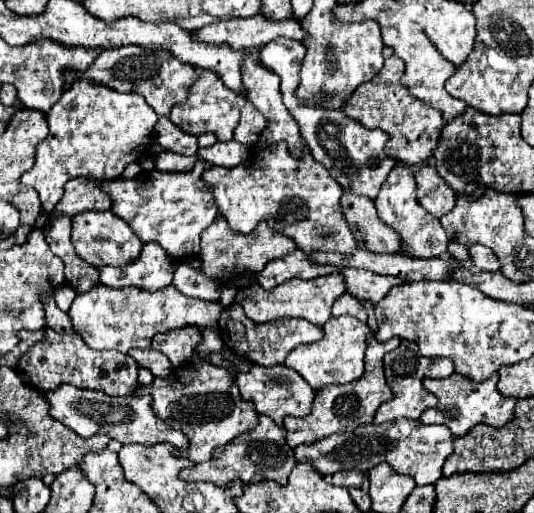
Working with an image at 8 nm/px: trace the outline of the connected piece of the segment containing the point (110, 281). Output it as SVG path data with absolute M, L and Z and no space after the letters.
M145 243L137 261L125 267L103 267L101 283L107 287L137 287L157 291L171 285L177 259L167 255L159 243Z

